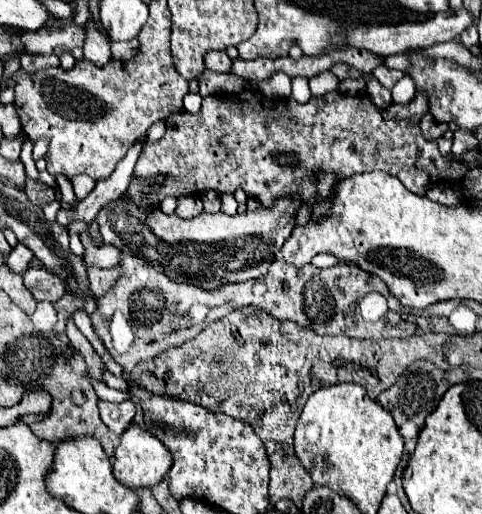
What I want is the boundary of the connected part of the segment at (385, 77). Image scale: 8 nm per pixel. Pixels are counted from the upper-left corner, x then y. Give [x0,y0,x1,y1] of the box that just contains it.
[372,65,404,89]

